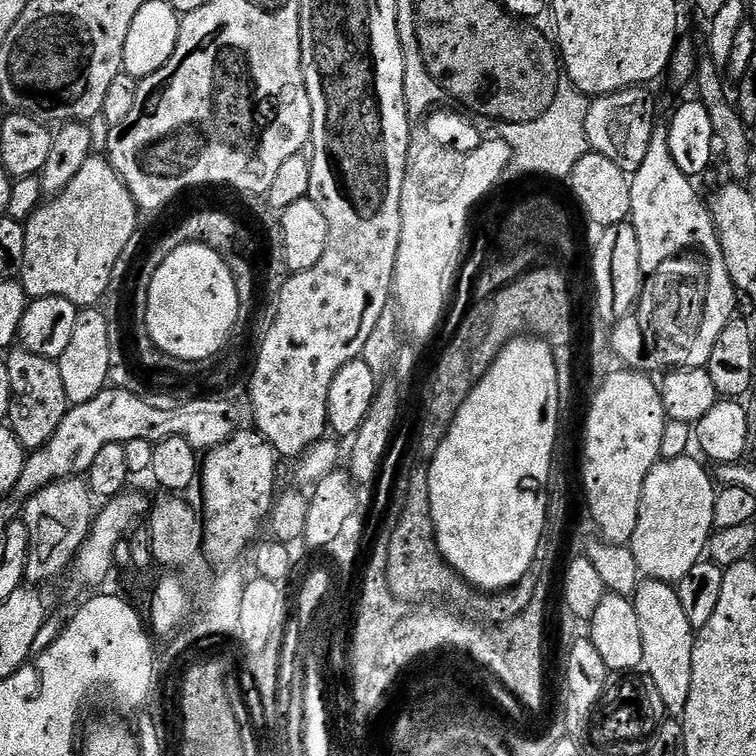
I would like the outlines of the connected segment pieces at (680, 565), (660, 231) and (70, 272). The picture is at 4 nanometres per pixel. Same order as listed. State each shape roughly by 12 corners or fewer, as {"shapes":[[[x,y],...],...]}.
{"shapes":[[[691,455],[646,474],[630,541],[676,586],[705,555],[718,488]],[[668,129],[631,173],[630,222],[647,274],[702,250],[708,316],[690,368],[707,368],[737,315],[711,207],[670,158]],[[103,155],[24,224],[29,297],[99,305],[138,209]]]}

